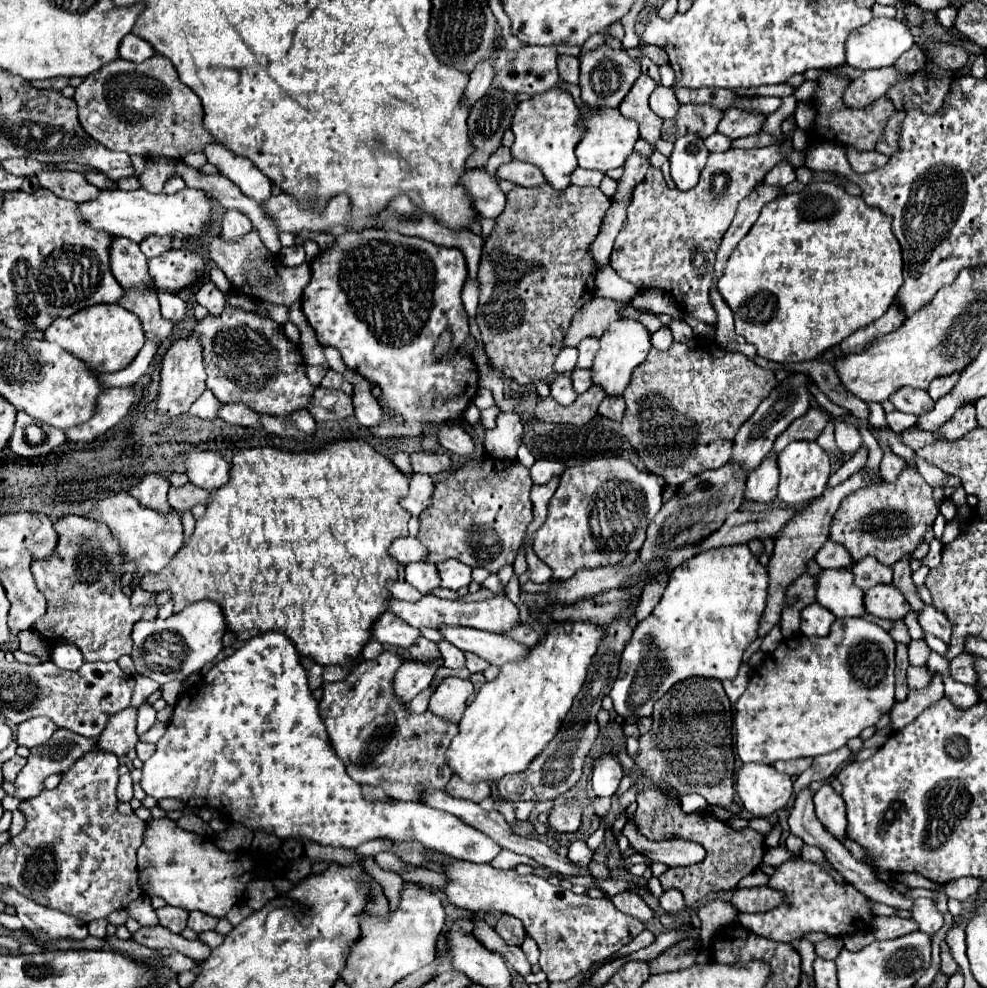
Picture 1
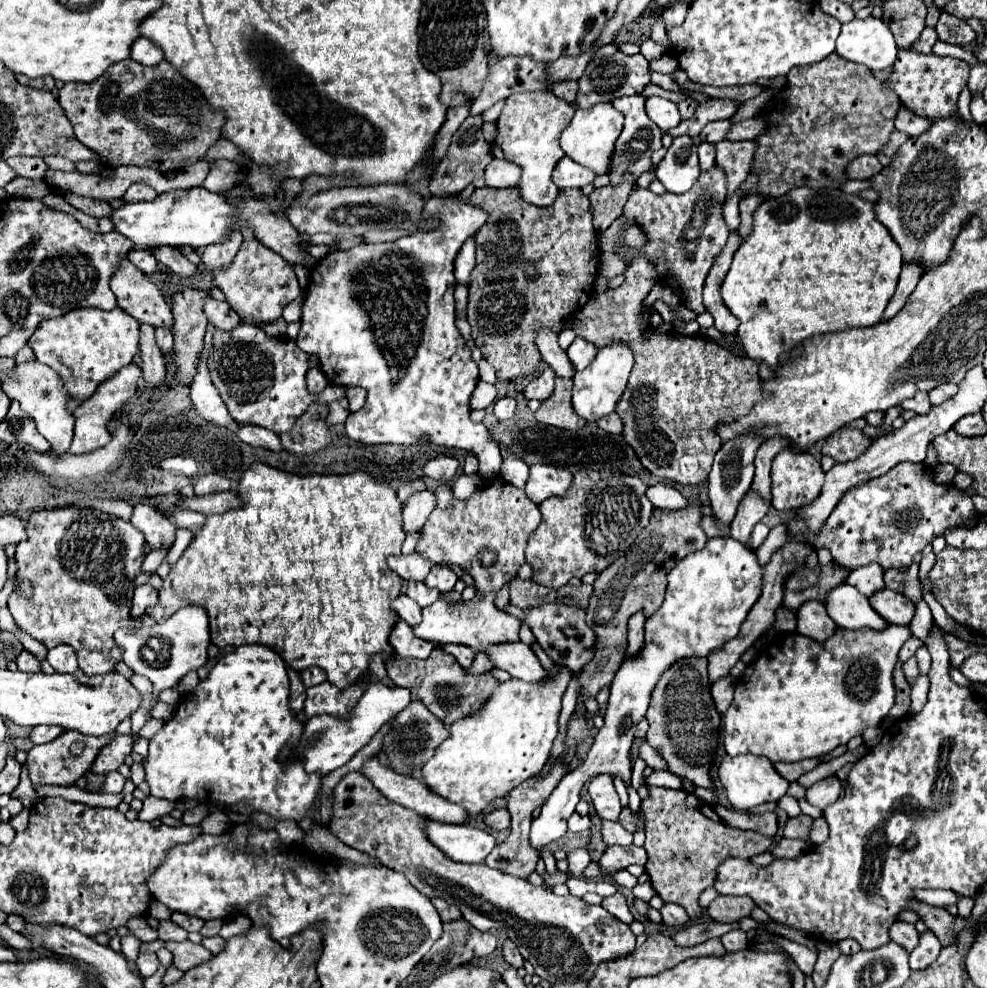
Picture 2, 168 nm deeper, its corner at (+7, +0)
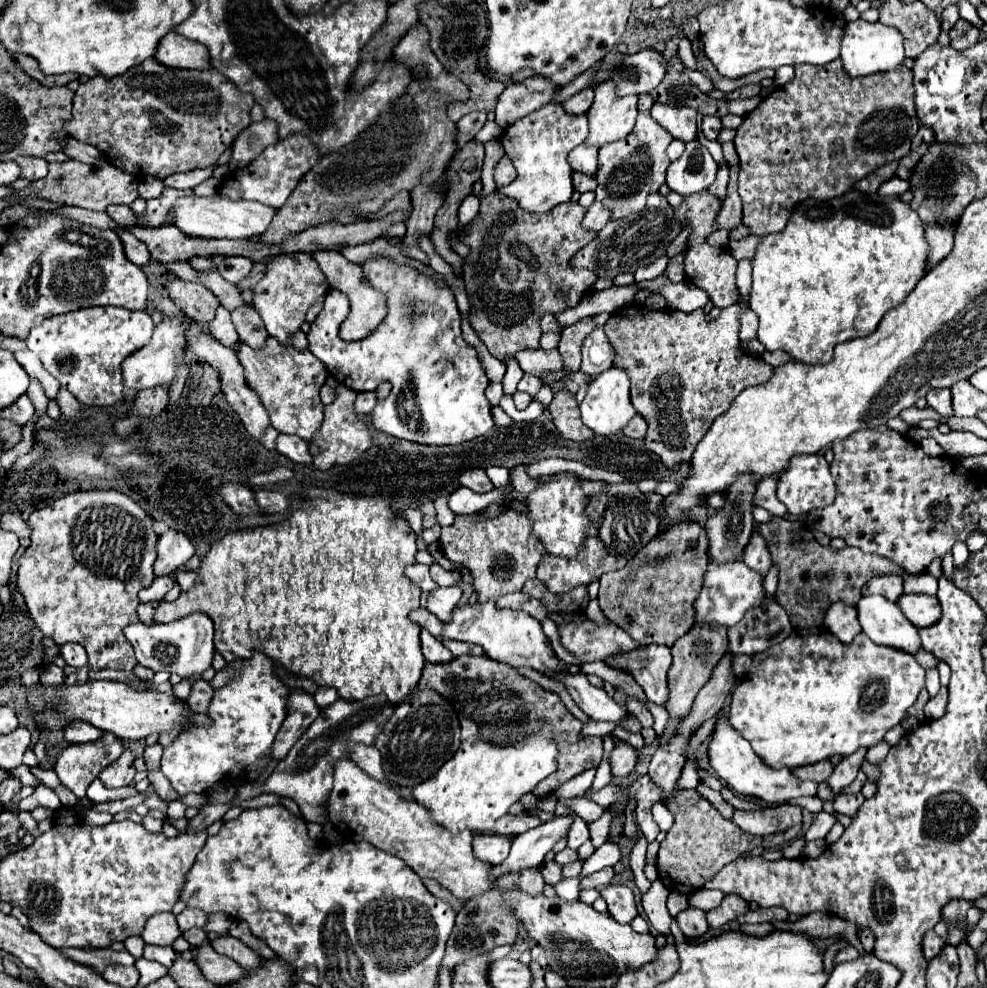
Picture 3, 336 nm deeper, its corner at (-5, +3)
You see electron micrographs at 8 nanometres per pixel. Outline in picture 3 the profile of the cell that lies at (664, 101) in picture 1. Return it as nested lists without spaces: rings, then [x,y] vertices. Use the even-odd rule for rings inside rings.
[[[655,104],[651,108],[651,118],[661,124],[673,138],[681,142],[691,142],[697,138],[697,112],[687,106],[667,106]]]

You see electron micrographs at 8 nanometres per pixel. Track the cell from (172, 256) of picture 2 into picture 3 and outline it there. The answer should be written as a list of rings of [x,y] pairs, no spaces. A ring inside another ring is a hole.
[[[199,272],[199,278],[201,278],[201,284],[207,286],[219,298],[221,306],[225,306],[227,310],[235,310],[245,304],[241,298],[241,292],[233,284],[225,282],[219,272]]]

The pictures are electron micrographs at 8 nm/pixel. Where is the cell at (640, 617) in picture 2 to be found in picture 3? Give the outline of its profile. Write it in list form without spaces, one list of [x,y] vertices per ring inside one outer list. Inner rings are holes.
[[[641,646],[623,658],[611,658],[607,664],[613,668],[623,666],[643,688],[649,702],[659,706],[667,704],[667,670],[671,666],[671,650],[667,646]]]

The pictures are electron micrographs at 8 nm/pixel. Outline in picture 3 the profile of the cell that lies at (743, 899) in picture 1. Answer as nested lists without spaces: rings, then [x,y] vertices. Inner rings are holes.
[[[727,894],[717,908],[713,908],[713,910],[707,912],[709,928],[717,930],[717,928],[729,924],[731,920],[743,916],[747,910],[749,910],[749,906],[747,906],[747,902],[743,898],[739,898],[737,894]]]

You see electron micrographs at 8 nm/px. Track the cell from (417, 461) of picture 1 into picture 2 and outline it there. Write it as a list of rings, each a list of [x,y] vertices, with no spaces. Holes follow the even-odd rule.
[[[441,455],[441,457],[429,459],[427,465],[423,465],[423,473],[427,477],[431,477],[431,479],[437,479],[439,483],[447,483],[447,481],[451,481],[455,477],[457,467],[459,467],[459,461],[455,457]]]

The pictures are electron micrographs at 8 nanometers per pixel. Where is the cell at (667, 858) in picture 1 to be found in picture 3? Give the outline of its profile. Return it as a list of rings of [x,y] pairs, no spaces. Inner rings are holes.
[[[603,868],[603,870],[599,870],[599,872],[591,874],[591,876],[581,878],[579,888],[581,888],[581,890],[587,890],[587,888],[603,888],[603,886],[607,886],[607,884],[611,882],[613,876],[615,876],[613,868]]]

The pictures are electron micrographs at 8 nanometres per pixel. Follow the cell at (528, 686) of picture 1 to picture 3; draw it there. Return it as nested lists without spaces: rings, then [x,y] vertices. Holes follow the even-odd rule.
[[[543,724],[537,734],[531,734],[523,742],[509,746],[497,746],[483,740],[465,740],[451,760],[447,760],[437,776],[415,786],[413,798],[417,804],[429,810],[435,824],[451,834],[461,830],[487,832],[495,820],[507,814],[509,806],[531,792],[541,780],[555,772],[557,746],[551,736],[551,726]]]

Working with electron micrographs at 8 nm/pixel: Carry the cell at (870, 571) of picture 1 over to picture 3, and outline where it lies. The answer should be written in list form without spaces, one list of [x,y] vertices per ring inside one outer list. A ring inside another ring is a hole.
[[[875,576],[871,578],[871,582],[867,582],[863,594],[879,594],[889,598],[891,602],[897,602],[903,594],[903,580],[899,576]]]

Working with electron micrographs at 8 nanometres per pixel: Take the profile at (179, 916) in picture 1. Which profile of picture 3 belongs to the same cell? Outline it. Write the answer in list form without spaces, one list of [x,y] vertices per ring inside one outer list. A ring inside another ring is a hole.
[[[191,928],[191,930],[187,930],[187,932],[183,934],[183,938],[185,938],[191,946],[201,946],[203,942],[209,942],[207,932],[201,930],[201,928]]]

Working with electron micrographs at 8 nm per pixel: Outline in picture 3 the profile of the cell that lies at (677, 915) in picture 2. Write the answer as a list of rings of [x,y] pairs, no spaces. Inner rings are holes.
[[[689,906],[681,914],[677,914],[675,920],[677,920],[681,932],[687,938],[699,938],[699,936],[703,936],[709,930],[707,920],[705,920],[705,912],[699,910],[699,908],[693,908],[693,906]]]

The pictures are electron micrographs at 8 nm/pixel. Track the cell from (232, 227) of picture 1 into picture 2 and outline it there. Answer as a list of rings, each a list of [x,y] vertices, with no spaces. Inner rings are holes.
[[[231,231],[231,237],[227,237],[227,241],[219,241],[215,245],[207,245],[207,249],[201,255],[201,261],[207,265],[209,271],[219,269],[227,263],[231,263],[231,259],[237,255],[239,247],[241,247],[241,231]]]

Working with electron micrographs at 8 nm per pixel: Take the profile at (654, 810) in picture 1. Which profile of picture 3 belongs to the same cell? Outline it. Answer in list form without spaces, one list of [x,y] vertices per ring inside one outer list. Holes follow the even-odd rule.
[[[681,790],[669,804],[667,808],[675,814],[675,824],[667,832],[667,838],[661,842],[659,848],[659,858],[657,858],[657,870],[659,870],[659,880],[665,884],[669,892],[681,892],[681,894],[691,894],[703,888],[705,882],[709,882],[727,862],[733,862],[741,854],[763,846],[767,848],[777,848],[783,846],[799,834],[799,828],[791,828],[779,834],[771,836],[751,836],[743,832],[739,826],[735,826],[731,820],[725,820],[711,804],[709,800],[701,798],[697,790]]]

